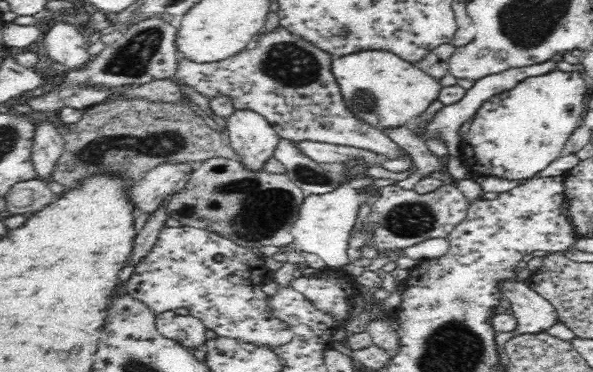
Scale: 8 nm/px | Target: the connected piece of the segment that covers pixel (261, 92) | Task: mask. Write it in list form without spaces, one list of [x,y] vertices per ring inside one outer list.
[[[278,26],[269,32],[262,31],[256,35],[254,41],[245,50],[222,61],[198,63],[190,61],[184,56],[178,56],[178,58],[175,79],[178,79],[182,84],[194,87],[198,93],[202,93],[210,99],[218,96],[227,97],[235,110],[248,109],[259,113],[282,139],[294,143],[316,141],[364,149],[383,156],[385,160],[392,159],[396,163],[400,162],[400,157],[404,157],[405,151],[392,141],[384,131],[356,117],[355,113],[352,113],[351,109],[348,108],[331,70],[333,55],[317,48],[312,42],[288,32],[284,26]]]

